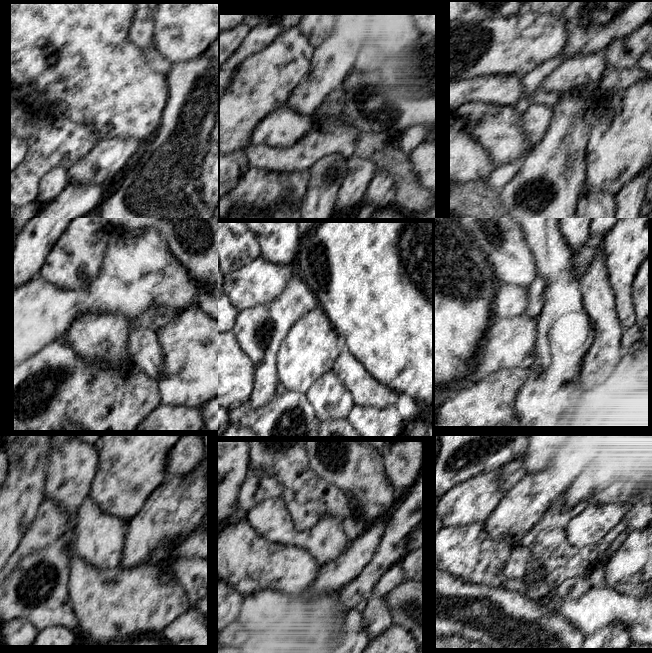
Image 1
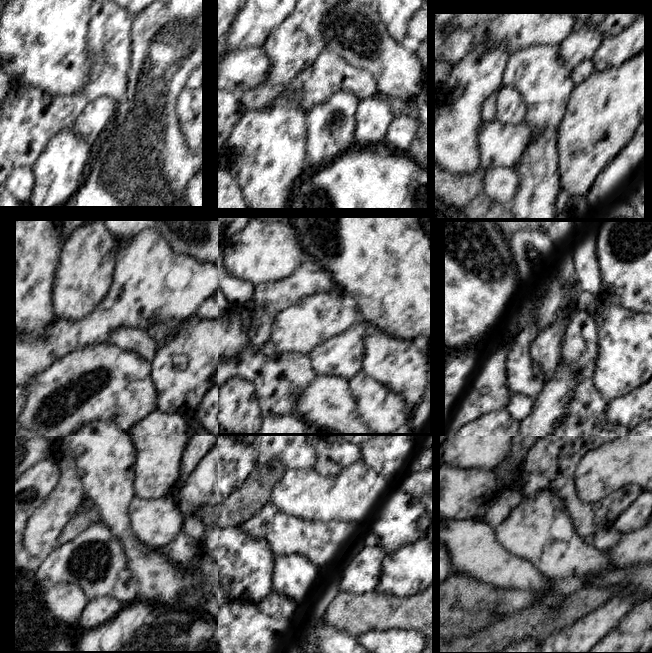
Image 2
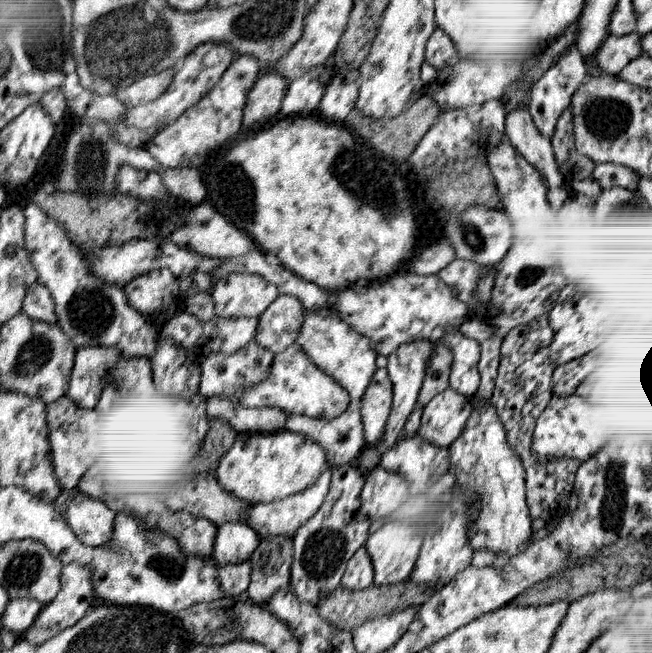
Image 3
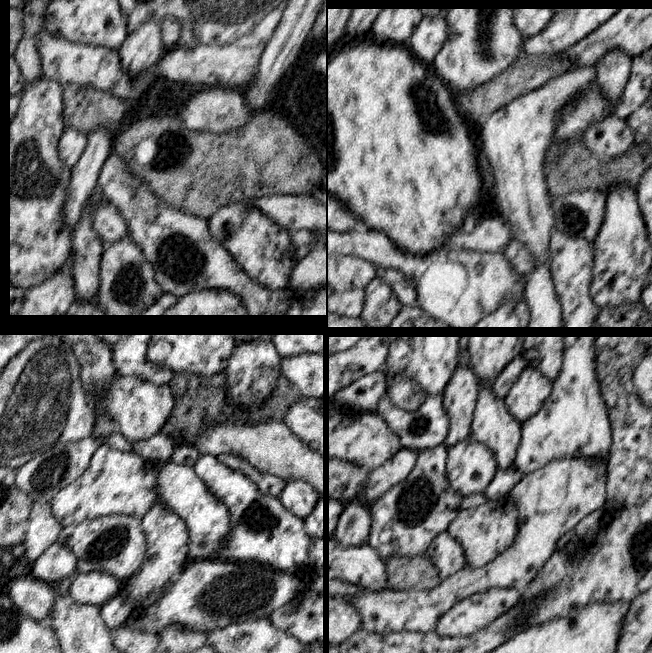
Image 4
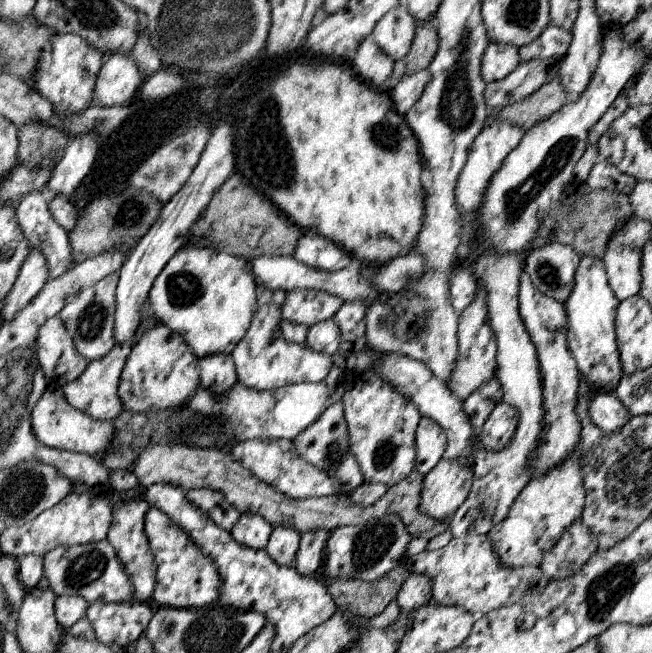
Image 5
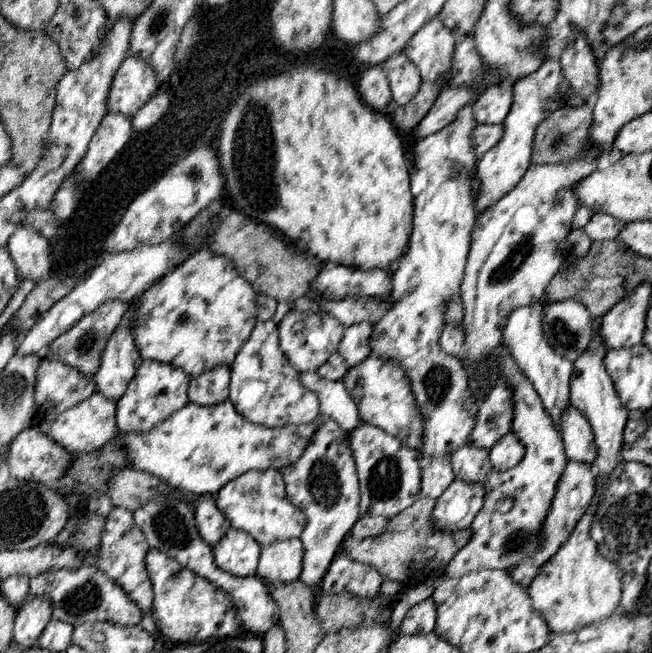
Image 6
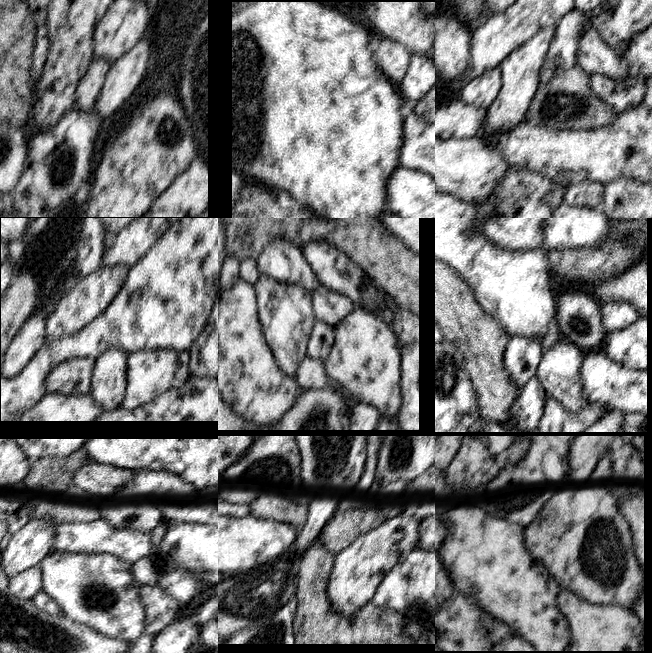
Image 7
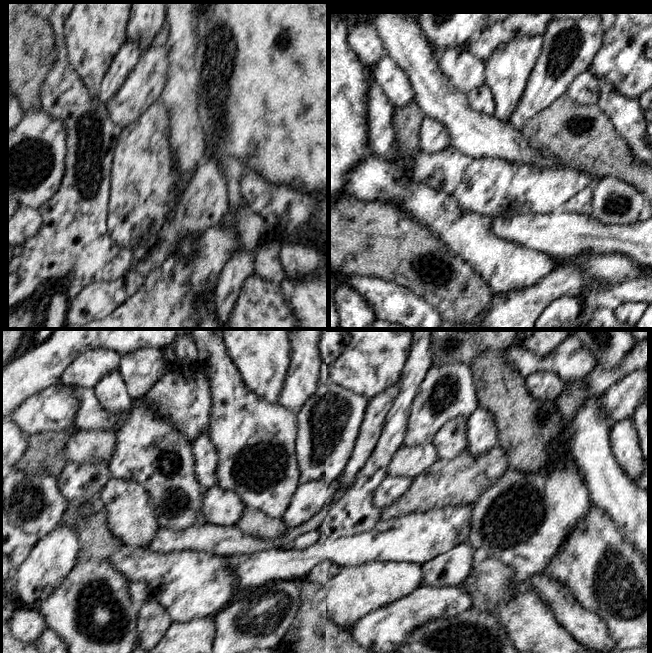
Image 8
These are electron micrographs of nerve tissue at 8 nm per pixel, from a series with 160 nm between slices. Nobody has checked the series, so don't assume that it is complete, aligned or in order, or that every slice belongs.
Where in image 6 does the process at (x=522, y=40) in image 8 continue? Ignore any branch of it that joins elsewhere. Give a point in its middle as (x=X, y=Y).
(x=501, y=169)

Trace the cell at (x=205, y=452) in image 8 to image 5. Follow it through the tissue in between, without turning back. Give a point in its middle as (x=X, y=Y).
(x=219, y=508)

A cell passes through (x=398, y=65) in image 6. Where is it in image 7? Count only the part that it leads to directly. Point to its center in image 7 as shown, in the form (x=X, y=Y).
(x=422, y=76)

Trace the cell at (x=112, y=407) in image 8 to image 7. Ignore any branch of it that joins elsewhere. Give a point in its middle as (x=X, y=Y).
(x=109, y=384)

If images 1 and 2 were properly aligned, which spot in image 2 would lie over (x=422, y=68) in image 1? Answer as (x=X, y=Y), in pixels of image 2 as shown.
(x=422, y=25)

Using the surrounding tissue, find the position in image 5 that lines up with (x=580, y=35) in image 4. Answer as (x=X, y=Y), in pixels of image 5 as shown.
(x=549, y=83)

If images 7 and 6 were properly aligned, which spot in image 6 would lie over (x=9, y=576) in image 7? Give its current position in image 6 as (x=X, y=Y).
(x=25, y=629)

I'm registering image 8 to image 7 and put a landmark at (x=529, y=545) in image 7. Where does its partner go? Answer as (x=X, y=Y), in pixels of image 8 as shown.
(x=537, y=576)

